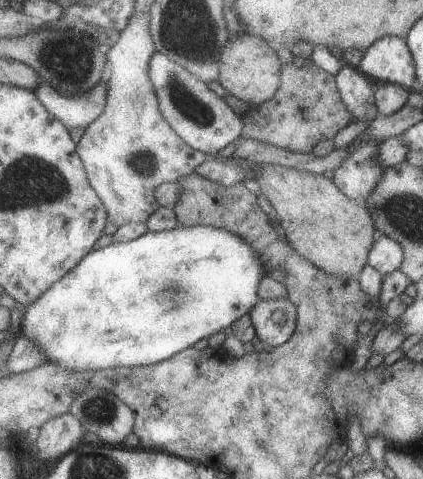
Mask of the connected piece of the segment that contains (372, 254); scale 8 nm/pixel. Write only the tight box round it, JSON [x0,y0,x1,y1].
[367,235,403,276]

